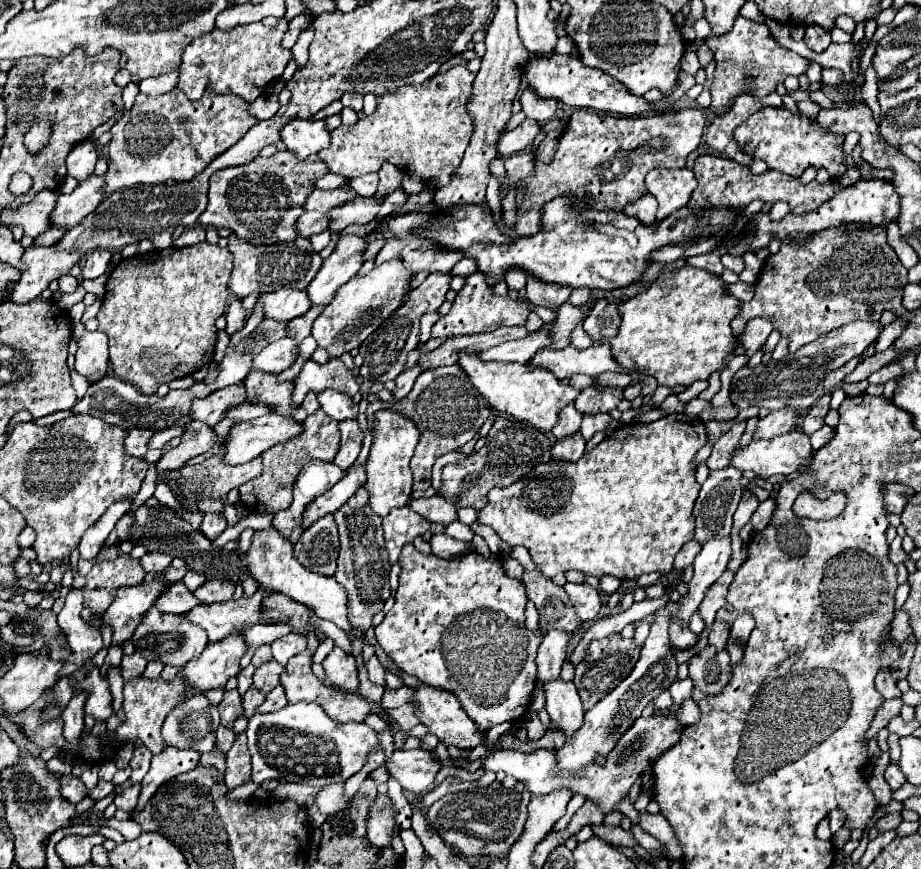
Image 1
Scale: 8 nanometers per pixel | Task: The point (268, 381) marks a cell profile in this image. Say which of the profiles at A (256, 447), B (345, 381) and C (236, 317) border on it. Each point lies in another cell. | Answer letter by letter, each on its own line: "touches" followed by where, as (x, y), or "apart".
A: touches (280, 413)
B: touches (291, 395)
C: apart

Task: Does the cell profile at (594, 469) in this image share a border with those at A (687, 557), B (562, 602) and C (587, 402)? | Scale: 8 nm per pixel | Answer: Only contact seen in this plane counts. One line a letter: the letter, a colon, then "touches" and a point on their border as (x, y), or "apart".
A: touches (678, 551)
B: touches (533, 561)
C: apart

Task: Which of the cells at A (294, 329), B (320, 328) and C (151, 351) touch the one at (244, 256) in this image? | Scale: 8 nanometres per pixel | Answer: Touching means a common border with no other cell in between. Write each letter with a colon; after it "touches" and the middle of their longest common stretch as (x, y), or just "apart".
A: apart
B: apart
C: touches (230, 270)

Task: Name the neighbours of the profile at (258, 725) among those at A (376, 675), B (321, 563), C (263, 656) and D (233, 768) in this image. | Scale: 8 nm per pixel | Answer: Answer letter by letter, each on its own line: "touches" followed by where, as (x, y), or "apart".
A: apart
B: apart
C: apart
D: touches (249, 754)

